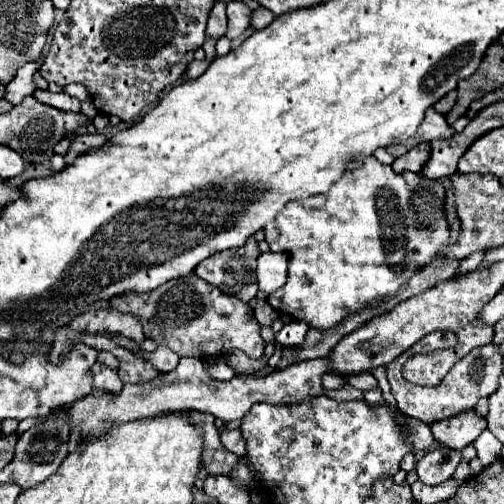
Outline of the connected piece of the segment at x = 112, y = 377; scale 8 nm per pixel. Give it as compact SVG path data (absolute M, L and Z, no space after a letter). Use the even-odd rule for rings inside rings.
M103 364L93 366L93 390L101 392L121 392L123 382L117 376L117 370L111 370Z

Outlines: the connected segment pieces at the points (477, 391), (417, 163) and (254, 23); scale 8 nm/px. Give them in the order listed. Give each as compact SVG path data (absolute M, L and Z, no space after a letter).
M433 332L433 334L427 334L425 338L421 338L417 344L413 344L409 350L405 350L397 360L387 364L387 368L385 368L387 370L387 380L391 384L391 392L393 392L395 400L397 400L399 412L403 412L409 418L417 418L417 420L421 420L425 424L433 424L433 422L453 418L453 416L457 416L461 412L471 410L477 404L479 398L491 396L497 390L497 378L501 376L501 358L503 356L499 352L499 346L495 346L495 344L487 344L487 346L471 350L465 358L455 362L453 368L447 372L447 376L433 388L415 386L415 384L411 384L411 382L407 382L403 378L401 368L403 368L407 356L413 356L413 354L419 354L419 352L447 350L447 348L453 348L455 344L457 344L455 334L451 334L451 332Z
M421 142L421 146L415 146L413 150L409 150L407 154L403 154L401 158L395 158L395 162L391 164L393 172L405 172L405 170L411 170L411 172L417 172L423 168L423 164L427 162L429 158L429 144L427 142Z
M257 8L253 12L253 18L251 18L251 28L255 30L261 30L261 28L267 28L271 22L273 22L273 14L267 10L267 8Z

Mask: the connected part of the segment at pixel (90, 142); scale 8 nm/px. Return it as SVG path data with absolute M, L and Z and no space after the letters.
M75 134L71 136L71 146L65 154L65 162L71 164L79 154L91 150L91 148L99 148L105 144L105 136L103 134Z

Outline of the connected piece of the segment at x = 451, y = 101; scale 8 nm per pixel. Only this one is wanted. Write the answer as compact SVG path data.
M451 90L449 94L445 94L445 98L441 98L439 102L435 102L433 108L437 112L441 112L441 114L447 114L455 106L455 98L457 98L457 90Z

